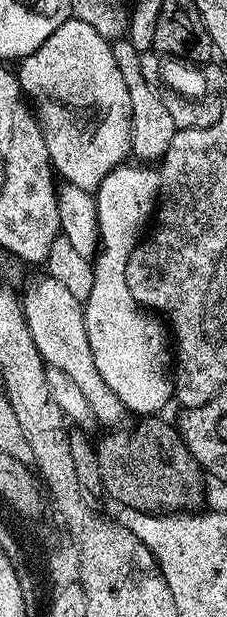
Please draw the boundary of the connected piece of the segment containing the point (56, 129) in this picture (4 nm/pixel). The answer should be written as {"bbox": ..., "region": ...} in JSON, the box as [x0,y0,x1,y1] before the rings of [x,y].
{"bbox":[18,18,132,193],"region":[[[69,18],[65,20],[38,50],[24,57],[18,64],[20,89],[35,109],[34,115],[40,121],[40,129],[46,138],[46,148],[52,159],[55,175],[61,181],[95,193],[102,178],[110,170],[120,167],[129,159],[132,151],[130,142],[130,90],[122,79],[122,70],[114,62],[110,40],[98,34],[94,27]]]}

